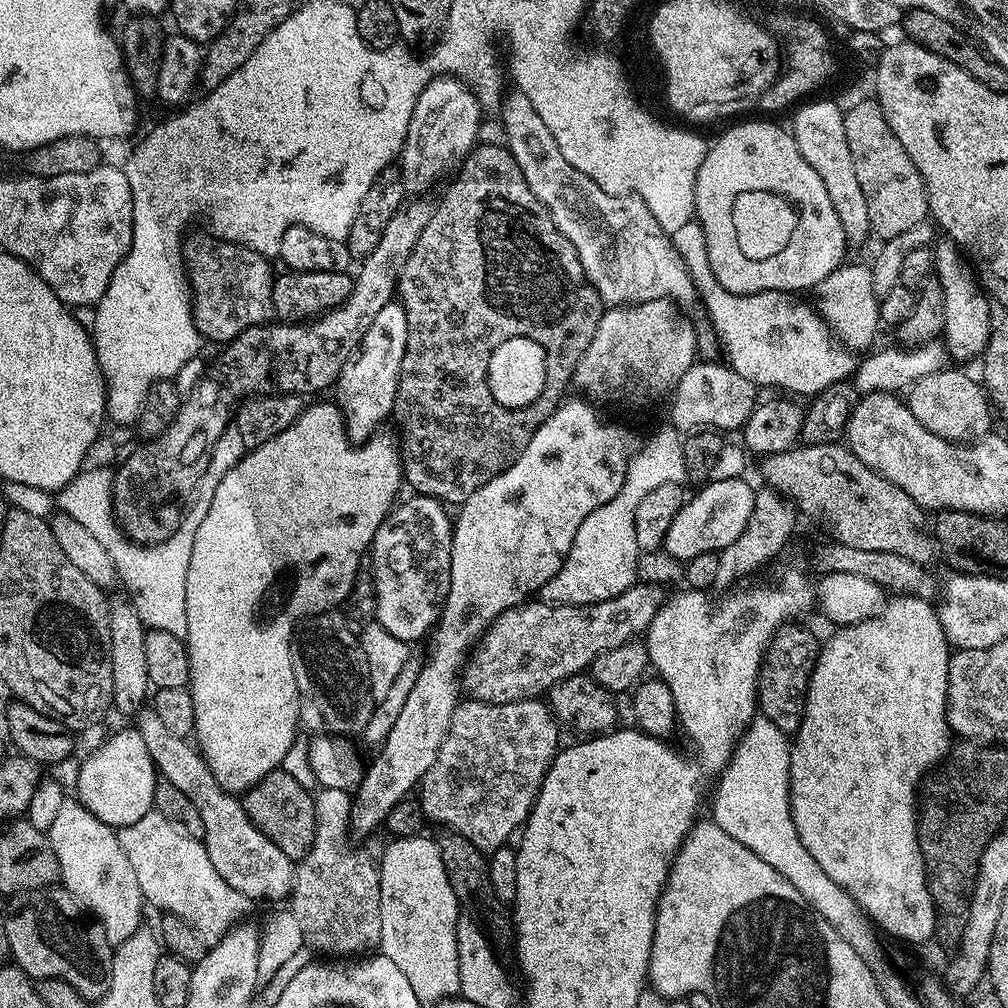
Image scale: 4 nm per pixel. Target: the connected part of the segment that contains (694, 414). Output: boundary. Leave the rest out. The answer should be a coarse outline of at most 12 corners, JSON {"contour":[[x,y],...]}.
{"contour":[[697,362],[670,397],[670,423],[743,429],[758,388],[727,363]]}

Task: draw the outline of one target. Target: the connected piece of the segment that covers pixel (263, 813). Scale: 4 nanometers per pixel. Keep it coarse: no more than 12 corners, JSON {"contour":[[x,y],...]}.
{"contour":[[285,770],[243,793],[250,822],[294,862],[311,850],[313,793]]}

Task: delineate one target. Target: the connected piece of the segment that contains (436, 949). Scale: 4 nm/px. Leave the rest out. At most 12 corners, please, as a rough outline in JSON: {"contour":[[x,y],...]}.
{"contour":[[435,839],[380,856],[381,955],[422,1004],[460,991],[460,901]]}

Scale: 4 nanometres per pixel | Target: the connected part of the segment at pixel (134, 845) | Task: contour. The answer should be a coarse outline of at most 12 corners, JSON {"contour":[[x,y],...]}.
{"contour":[[155,810],[119,829],[140,895],[222,939],[246,897]]}

